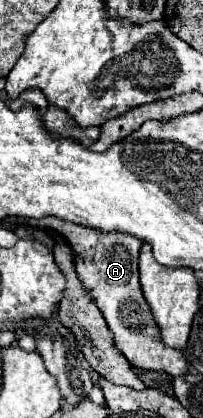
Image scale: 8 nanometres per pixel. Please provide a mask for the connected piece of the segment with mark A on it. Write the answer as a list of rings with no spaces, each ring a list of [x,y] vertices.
[[[64,223],[64,237],[74,251],[74,265],[78,279],[102,311],[112,335],[114,345],[128,359],[130,365],[140,369],[166,371],[170,375],[184,375],[186,361],[182,351],[170,349],[160,341],[156,323],[152,319],[150,307],[142,295],[138,283],[138,253],[142,247],[140,239],[122,233],[100,233],[88,227],[78,227],[76,223]]]

